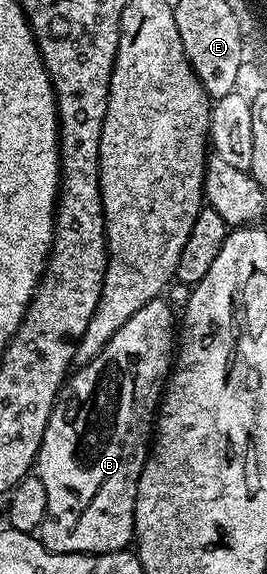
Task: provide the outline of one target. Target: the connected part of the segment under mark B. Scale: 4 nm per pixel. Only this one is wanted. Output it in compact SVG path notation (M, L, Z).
M162 297L154 298L149 300L149 304L145 304L145 308L133 312L133 316L129 316L129 320L125 320L122 328L113 332L109 344L105 344L105 348L101 348L101 352L97 352L97 356L93 360L89 360L89 364L78 367L68 377L55 407L51 409L37 459L37 473L41 484L45 484L45 496L47 497L47 511L43 517L43 522L39 525L37 537L42 542L43 547L50 550L52 554L104 554L114 550L125 550L132 545L135 537L137 484L141 480L141 472L147 462L149 447L153 441L153 415L159 409L165 383L173 369L173 355L177 350L177 314L171 311L169 303L163 301Z

